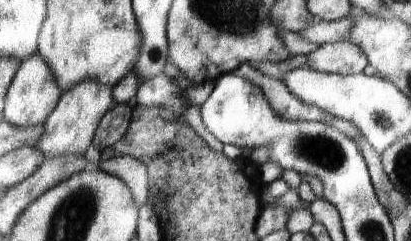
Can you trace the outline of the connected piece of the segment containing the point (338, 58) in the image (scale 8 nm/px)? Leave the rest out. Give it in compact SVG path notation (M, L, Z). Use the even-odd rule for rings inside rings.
M348 40L320 45L307 57L308 67L346 77L347 73L360 74L369 65L365 50Z

